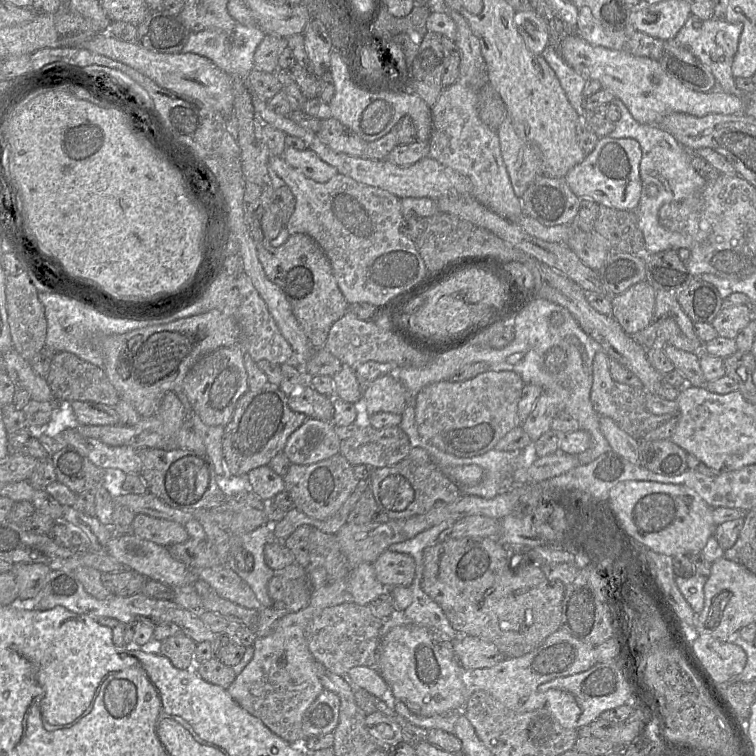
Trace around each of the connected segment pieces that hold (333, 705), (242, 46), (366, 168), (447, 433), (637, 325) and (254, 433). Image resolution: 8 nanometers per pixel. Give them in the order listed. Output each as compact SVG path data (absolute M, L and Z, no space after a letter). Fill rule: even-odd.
M324 689L306 709L302 731L306 739L331 733L339 723L340 698Z
M236 22L231 34L221 30L190 32L180 53L193 53L203 56L232 77L246 78L254 69L254 53L265 35L266 33L257 25L245 26Z
M253 96L253 106L260 122L269 124L286 135L303 140L307 149L314 151L321 160L336 168L339 174L348 176L358 183L383 189L400 199L428 197L438 200L442 195L448 195L449 193L471 194L472 183L469 178L429 156L412 165L398 166L388 160L372 160L338 153L324 145L316 133L299 126L289 116L279 115L272 111L267 102L259 101Z
M492 370L466 381L427 385L413 399L418 432L428 444L457 457L482 455L519 425L517 406L524 386L517 373Z
M646 281L638 282L611 298L612 316L628 335L648 326L654 313L655 289Z
M269 382L258 390L248 390L240 397L231 420L224 427L222 439L228 475L247 475L254 468L268 465L276 454L283 451L290 435L308 418L304 413L291 410L288 397L279 386Z

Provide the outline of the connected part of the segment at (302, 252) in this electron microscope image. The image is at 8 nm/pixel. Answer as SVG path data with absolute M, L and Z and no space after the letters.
M303 233L289 235L284 244L272 247L271 240L255 244L258 259L267 278L286 295L293 314L313 348L323 348L332 324L348 310L349 304L341 293L331 264L318 243Z

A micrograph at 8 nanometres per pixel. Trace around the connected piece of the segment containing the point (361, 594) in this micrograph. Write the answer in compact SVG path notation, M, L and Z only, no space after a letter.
M367 562L361 563L351 570L347 580L353 602L359 605L369 605L387 589L392 589L385 587L377 580L373 564Z

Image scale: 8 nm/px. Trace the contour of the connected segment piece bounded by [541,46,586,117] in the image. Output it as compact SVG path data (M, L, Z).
M547 46L541 57L554 71L570 105L579 115L585 117L582 90L586 80L565 63L553 46Z

